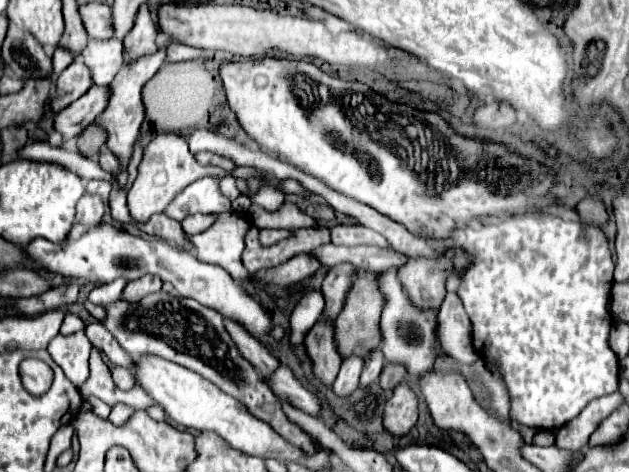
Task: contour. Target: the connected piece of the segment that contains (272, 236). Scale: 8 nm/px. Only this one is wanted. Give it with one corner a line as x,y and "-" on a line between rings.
262,229
262,231
260,231
260,243
262,243
262,245
274,245
274,243
278,243
280,239
284,239
284,237
288,237
288,235
292,235
292,231

